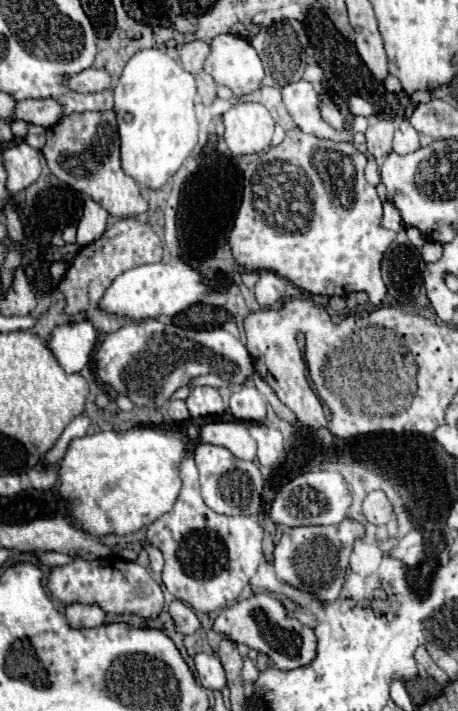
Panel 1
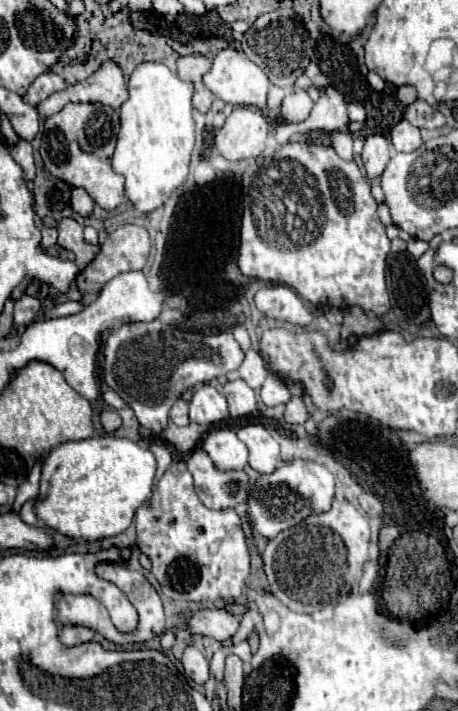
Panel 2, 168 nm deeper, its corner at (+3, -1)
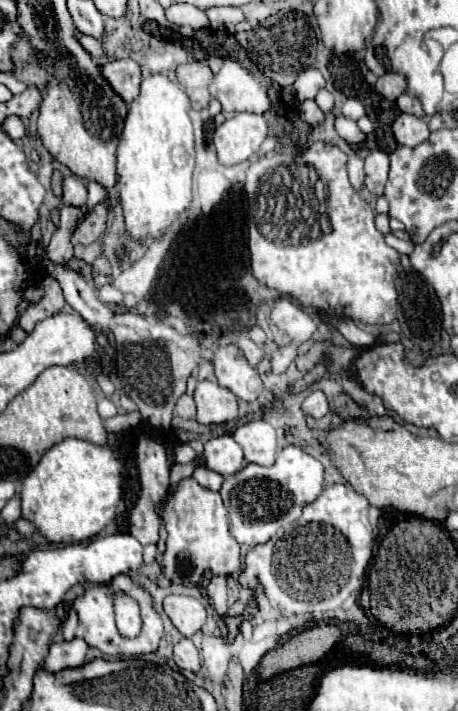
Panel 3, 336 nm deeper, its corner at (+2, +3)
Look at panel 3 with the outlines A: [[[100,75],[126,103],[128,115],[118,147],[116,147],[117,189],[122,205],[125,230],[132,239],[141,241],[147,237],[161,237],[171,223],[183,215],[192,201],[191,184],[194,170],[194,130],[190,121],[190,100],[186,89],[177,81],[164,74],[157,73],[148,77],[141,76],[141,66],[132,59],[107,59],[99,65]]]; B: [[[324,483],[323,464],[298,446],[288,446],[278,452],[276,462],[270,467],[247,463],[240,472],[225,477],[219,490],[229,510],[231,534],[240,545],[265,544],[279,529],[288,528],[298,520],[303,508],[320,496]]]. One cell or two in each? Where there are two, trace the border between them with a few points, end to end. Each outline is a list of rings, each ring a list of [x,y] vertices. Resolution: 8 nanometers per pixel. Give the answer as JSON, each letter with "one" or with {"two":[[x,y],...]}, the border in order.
{"A":{"two":[[143,77],[138,86],[137,96],[127,105]]},"B":"one"}

